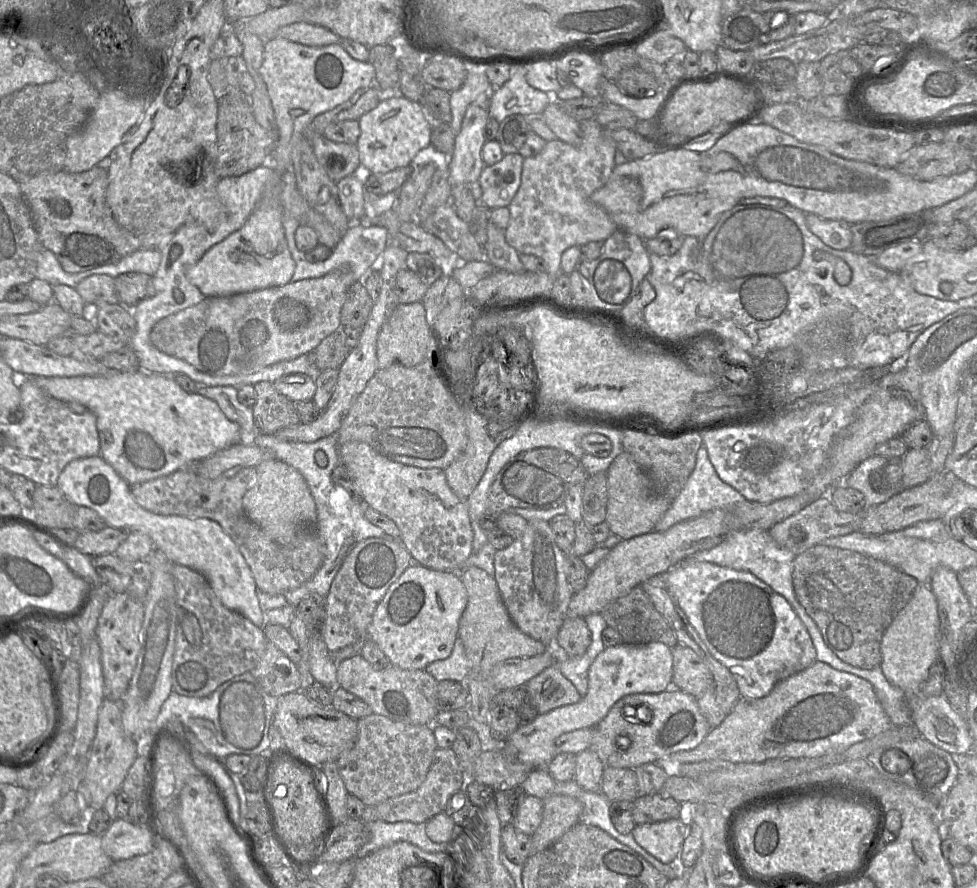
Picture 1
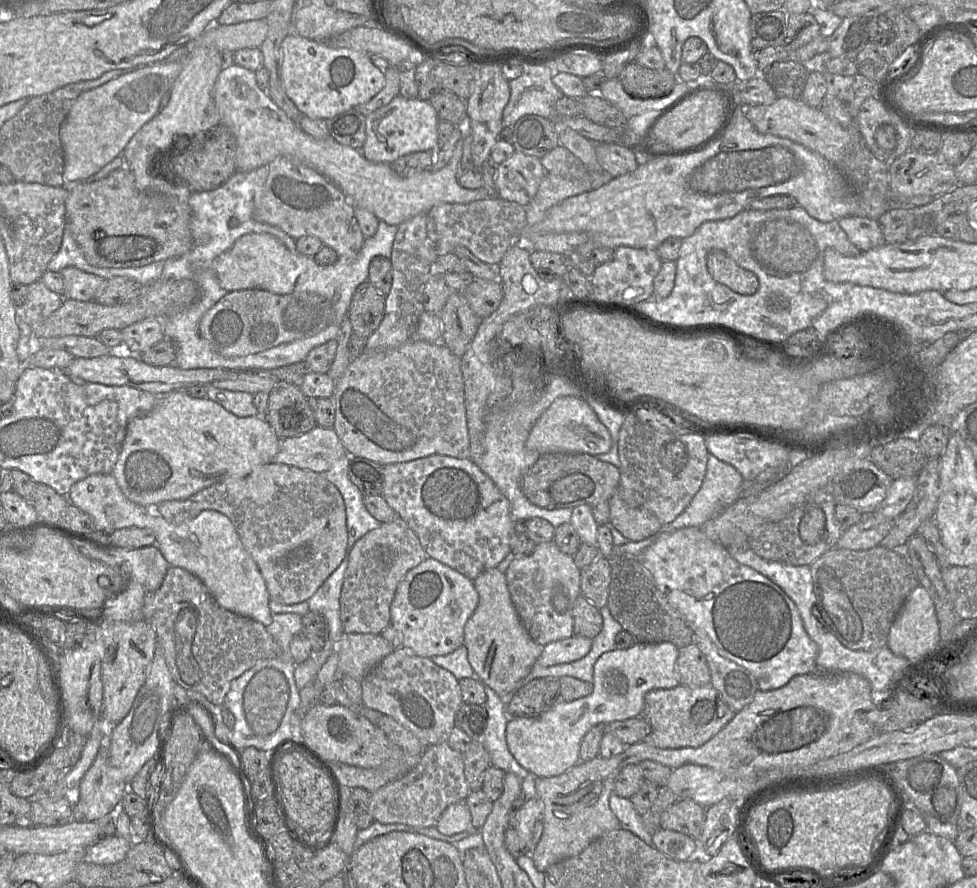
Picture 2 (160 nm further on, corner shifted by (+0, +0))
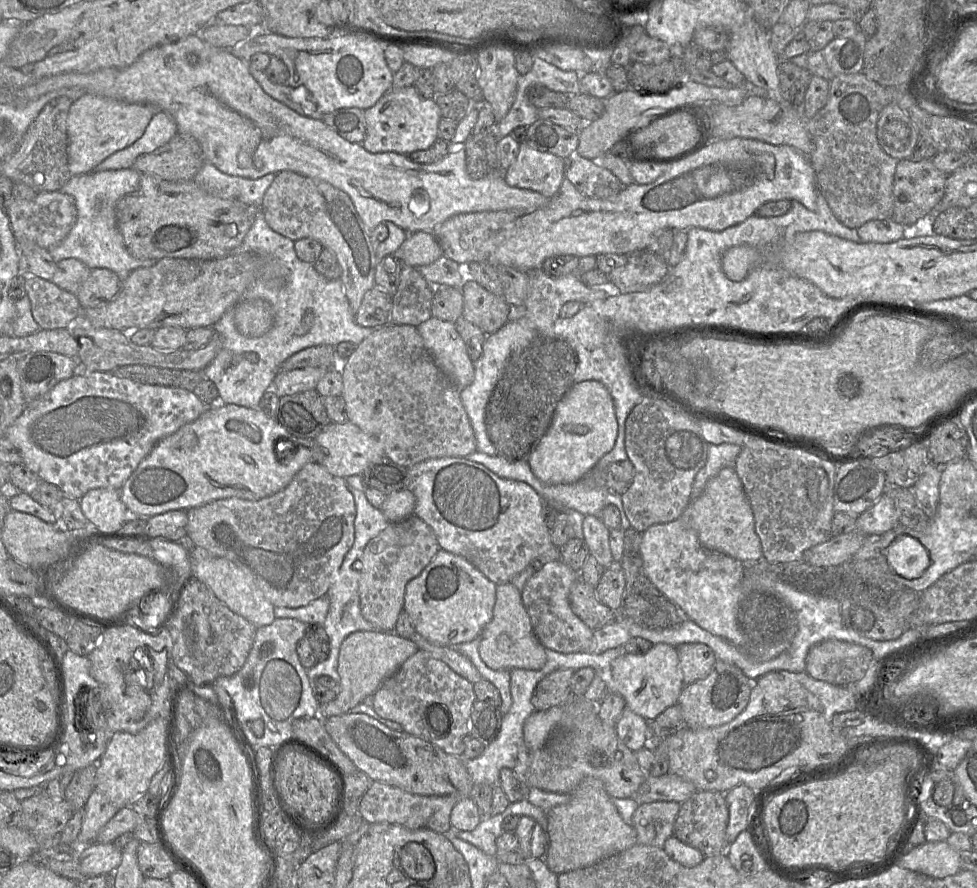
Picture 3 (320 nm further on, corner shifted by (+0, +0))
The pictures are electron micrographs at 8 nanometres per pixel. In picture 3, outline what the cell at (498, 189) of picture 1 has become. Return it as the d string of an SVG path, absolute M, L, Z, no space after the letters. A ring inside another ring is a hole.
M521 142L515 161L503 171L509 186L529 189L551 198L565 178L567 160Z

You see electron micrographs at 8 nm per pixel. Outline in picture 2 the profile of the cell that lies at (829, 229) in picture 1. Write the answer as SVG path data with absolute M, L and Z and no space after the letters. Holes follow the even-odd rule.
M859 216L838 219L840 227L861 252L867 252L885 244L881 227L877 220Z

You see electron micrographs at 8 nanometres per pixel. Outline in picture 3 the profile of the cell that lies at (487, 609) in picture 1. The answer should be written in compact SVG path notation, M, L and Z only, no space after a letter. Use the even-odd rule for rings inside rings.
M512 583L497 585L493 618L479 638L480 657L492 670L539 670L546 662L545 647L533 631L529 614L521 599L521 592Z

